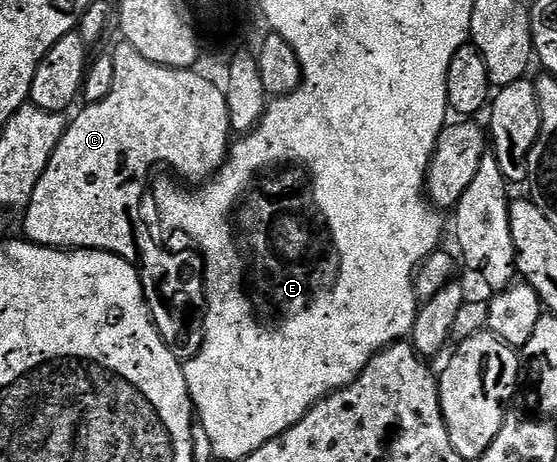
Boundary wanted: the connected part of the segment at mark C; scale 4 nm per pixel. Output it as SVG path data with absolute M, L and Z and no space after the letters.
M120 41L118 45L111 54L113 88L109 88L105 100L84 105L84 110L70 119L25 207L22 237L38 246L64 250L108 250L126 262L135 262L139 254L139 205L143 202L147 173L164 162L184 174L191 181L188 183L206 183L226 163L233 131L222 85L214 86L195 68L184 72L153 64L153 60L145 60L128 42Z

